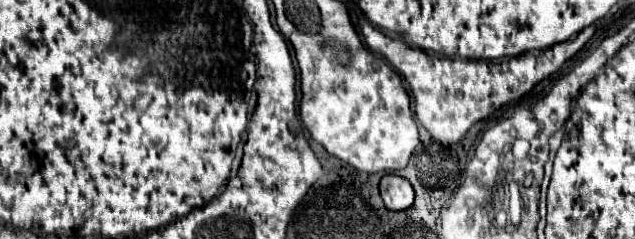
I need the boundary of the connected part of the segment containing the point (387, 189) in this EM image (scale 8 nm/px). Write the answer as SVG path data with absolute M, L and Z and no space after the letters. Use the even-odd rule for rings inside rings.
M389 174L381 178L381 198L389 210L407 210L413 204L413 188L405 178Z

